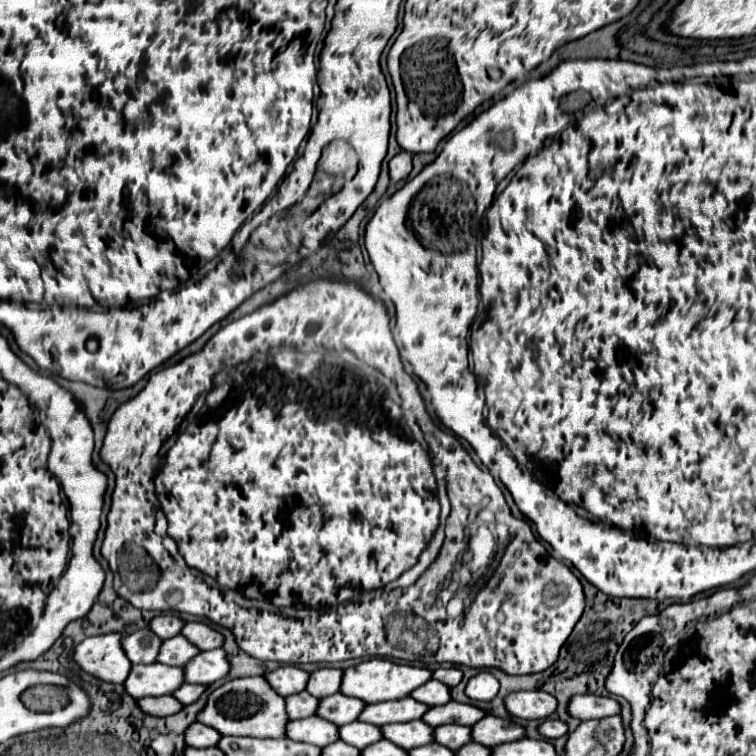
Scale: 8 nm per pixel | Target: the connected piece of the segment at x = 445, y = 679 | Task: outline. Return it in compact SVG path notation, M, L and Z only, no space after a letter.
M437 668L435 672L433 672L433 680L439 680L439 682L443 682L445 686L449 686L449 688L453 688L453 686L457 686L459 682L461 682L461 670L459 668Z

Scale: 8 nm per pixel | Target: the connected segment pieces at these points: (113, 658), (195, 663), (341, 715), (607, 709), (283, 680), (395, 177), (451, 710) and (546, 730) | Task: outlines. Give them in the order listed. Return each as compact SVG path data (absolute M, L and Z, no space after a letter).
M117 632L85 638L75 646L73 662L97 680L123 684L131 662L127 660L127 656L123 656L123 648L119 648L119 638L123 638L123 634Z
M223 648L199 652L193 660L183 666L183 678L189 684L211 684L227 674L227 660Z
M337 692L337 694L331 694L323 700L319 700L315 714L319 718L329 720L339 726L339 724L349 724L349 722L357 720L363 706L365 704L361 700L355 700L355 698L349 698L349 696L343 696L341 692Z
M593 694L573 696L567 704L569 716L577 720L593 720L593 718L607 718L619 714L619 704L613 698L601 698Z
M281 666L269 674L265 674L265 680L267 684L279 694L279 696L291 696L295 692L301 692L305 690L305 684L307 684L307 672L301 670L301 668L295 668L295 666Z
M399 152L395 158L391 158L389 162L389 176L393 182L405 180L411 172L411 156L409 152Z
M449 700L447 704L443 706L433 706L429 708L425 714L423 714L423 722L425 724L431 724L431 726L439 726L439 724L463 724L463 726L469 726L469 724L475 724L477 720L483 718L483 710L471 706L471 704L461 704L461 702L455 702L455 700Z
M547 718L545 722L539 724L539 734L547 740L551 738L559 738L559 736L565 736L567 734L567 724L561 722L561 720L553 720L553 718Z

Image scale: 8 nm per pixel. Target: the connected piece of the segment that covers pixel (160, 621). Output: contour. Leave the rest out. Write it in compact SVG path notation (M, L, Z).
M159 614L149 622L149 630L155 632L161 640L167 640L171 636L179 634L179 628L183 628L183 620L173 614Z

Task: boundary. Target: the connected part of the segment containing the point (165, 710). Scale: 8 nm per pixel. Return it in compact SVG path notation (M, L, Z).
M171 696L141 698L141 700L137 700L137 706L141 708L141 712L151 714L151 716L171 716L171 714L179 712L179 708L181 708L181 704Z

